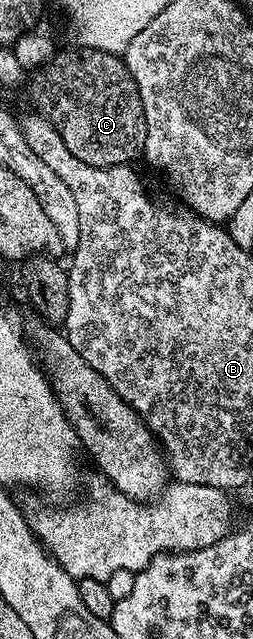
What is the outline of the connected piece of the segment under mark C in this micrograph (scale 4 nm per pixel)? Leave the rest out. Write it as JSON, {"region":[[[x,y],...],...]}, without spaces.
{"region":[[[90,47],[76,50],[58,50],[46,67],[32,72],[27,83],[29,99],[33,102],[32,110],[42,115],[59,133],[59,137],[63,137],[67,149],[71,149],[79,161],[87,161],[87,165],[123,167],[132,164],[132,159],[140,160],[147,141],[147,117],[143,113],[139,85],[135,85],[135,77],[131,77],[124,58]]]}

